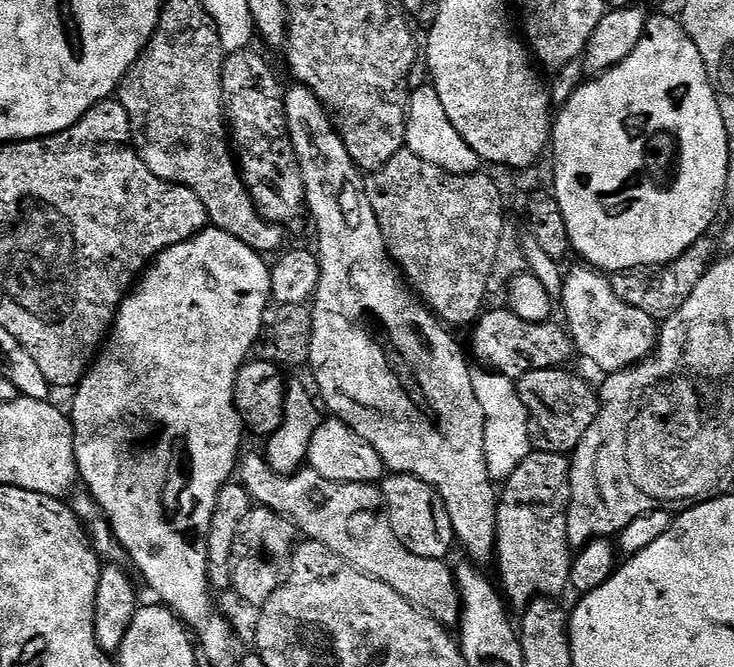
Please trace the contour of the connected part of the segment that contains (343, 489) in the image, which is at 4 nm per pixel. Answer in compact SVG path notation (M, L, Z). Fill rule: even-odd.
M241 455L238 461L238 482L250 494L250 498L259 507L269 508L278 514L287 516L307 539L321 540L334 554L352 564L362 574L370 578L378 578L378 582L386 582L402 598L406 598L415 606L427 612L440 624L456 626L460 622L460 589L456 587L456 578L451 567L442 560L434 558L418 558L418 554L410 554L402 542L394 534L388 521L388 513L384 511L384 498L376 484L359 484L358 482L330 482L322 478L313 468L304 466L288 476L280 476L271 468L263 455Z

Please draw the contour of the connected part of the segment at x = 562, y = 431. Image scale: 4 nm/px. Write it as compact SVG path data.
M563 367L534 370L515 381L522 406L526 406L532 447L537 452L575 452L586 430L590 430L594 418L598 418L599 395L593 389L592 392L588 389L582 377L564 371L568 370Z

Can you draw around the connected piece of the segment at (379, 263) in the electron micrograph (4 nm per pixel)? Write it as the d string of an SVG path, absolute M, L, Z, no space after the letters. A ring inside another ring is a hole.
M299 86L289 87L284 93L284 116L288 120L288 133L294 146L294 154L298 154L298 162L302 170L304 179L304 198L307 211L312 212L316 219L316 236L320 239L318 255L320 258L320 281L314 299L311 301L312 309L312 333L310 334L310 356L307 367L312 368L312 376L316 379L315 391L324 395L324 400L328 403L328 408L335 419L342 421L358 438L370 442L374 450L382 458L385 469L389 473L405 472L408 476L422 478L434 491L440 495L446 510L450 514L452 523L453 537L469 552L471 559L476 562L480 560L492 560L496 555L496 506L498 503L498 488L490 478L486 470L486 438L484 437L484 415L482 406L478 403L478 398L474 398L474 386L472 385L473 369L468 368L464 361L464 356L460 353L460 348L456 345L456 340L451 336L449 329L441 321L437 320L427 307L422 303L419 296L412 291L406 283L405 277L399 268L396 267L395 260L388 253L386 242L382 238L382 230L378 226L378 218L374 214L374 206L370 206L370 198L364 189L365 177L362 175L356 163L350 158L342 138L336 133L332 119L329 118L327 110L322 106L322 102L308 88Z

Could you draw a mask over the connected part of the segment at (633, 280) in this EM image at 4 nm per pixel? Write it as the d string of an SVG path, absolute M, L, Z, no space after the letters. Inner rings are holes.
M708 234L701 236L698 242L694 242L694 246L690 246L677 260L672 260L666 266L659 264L653 268L631 268L625 272L611 273L614 294L618 294L626 306L634 306L634 310L646 310L646 314L657 318L672 316L682 306L682 302L694 294L694 286L702 282L706 270L717 259L718 244L710 237Z

